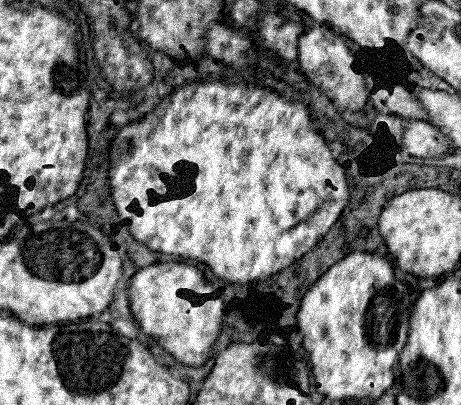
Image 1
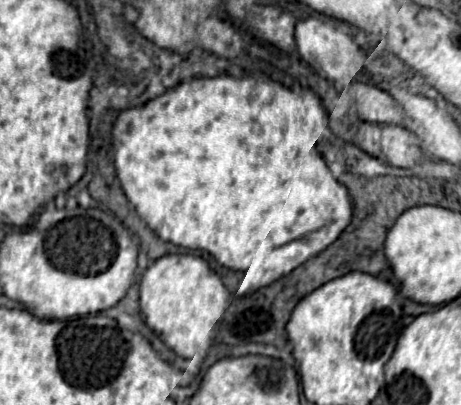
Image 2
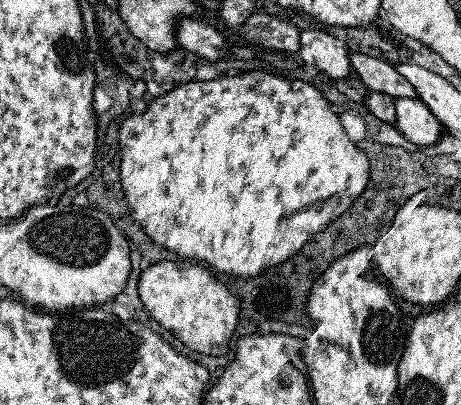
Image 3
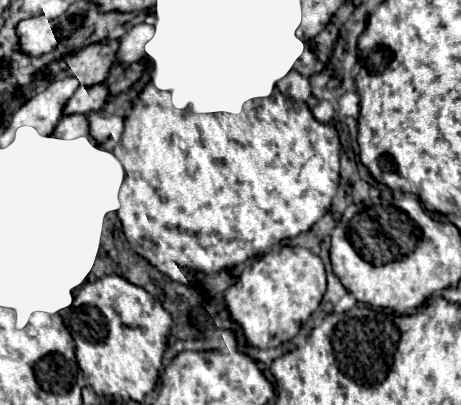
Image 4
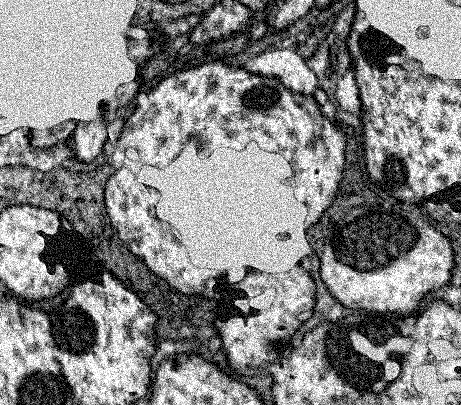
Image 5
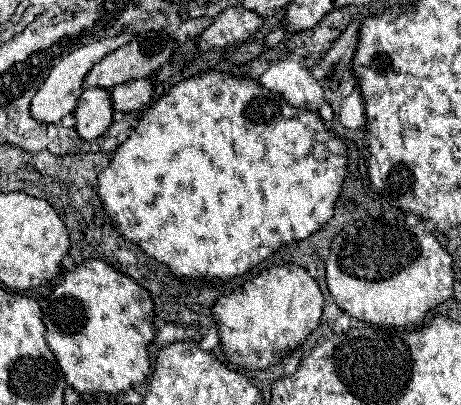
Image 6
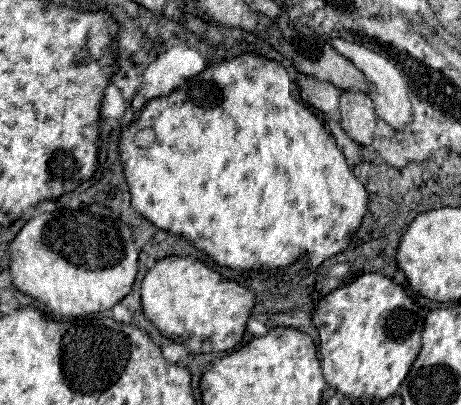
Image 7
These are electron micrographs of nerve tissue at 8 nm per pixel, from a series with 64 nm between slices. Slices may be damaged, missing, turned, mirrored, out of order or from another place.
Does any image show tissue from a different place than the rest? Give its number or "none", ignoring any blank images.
none

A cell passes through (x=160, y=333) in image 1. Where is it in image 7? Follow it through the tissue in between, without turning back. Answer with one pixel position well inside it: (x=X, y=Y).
(x=192, y=304)

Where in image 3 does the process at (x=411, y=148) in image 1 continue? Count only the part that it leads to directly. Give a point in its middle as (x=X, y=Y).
(x=416, y=124)

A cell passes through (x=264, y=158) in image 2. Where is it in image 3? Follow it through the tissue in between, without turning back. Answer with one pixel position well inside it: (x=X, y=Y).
(x=243, y=154)

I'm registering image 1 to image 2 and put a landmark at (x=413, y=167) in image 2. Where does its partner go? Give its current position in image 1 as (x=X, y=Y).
(x=425, y=156)

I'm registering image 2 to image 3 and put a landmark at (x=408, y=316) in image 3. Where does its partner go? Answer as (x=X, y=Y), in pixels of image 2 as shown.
(x=409, y=315)

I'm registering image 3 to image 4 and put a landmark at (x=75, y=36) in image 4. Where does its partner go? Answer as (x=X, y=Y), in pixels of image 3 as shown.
(x=375, y=40)

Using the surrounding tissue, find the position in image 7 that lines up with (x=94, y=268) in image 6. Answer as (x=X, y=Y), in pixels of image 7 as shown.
(x=371, y=281)

